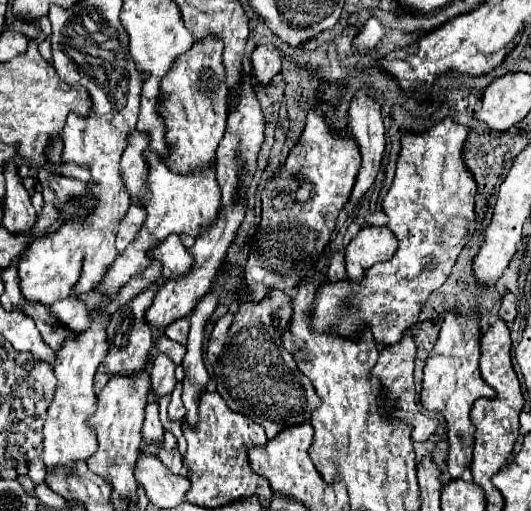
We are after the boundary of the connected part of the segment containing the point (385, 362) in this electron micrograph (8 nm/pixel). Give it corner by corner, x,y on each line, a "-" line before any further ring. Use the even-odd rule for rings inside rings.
404,335
398,343
386,345
380,349
378,361
374,365
374,375
386,383
386,391
394,395
398,415
410,423
412,415
418,411
416,389
414,389
414,355
418,353
416,341
410,335

